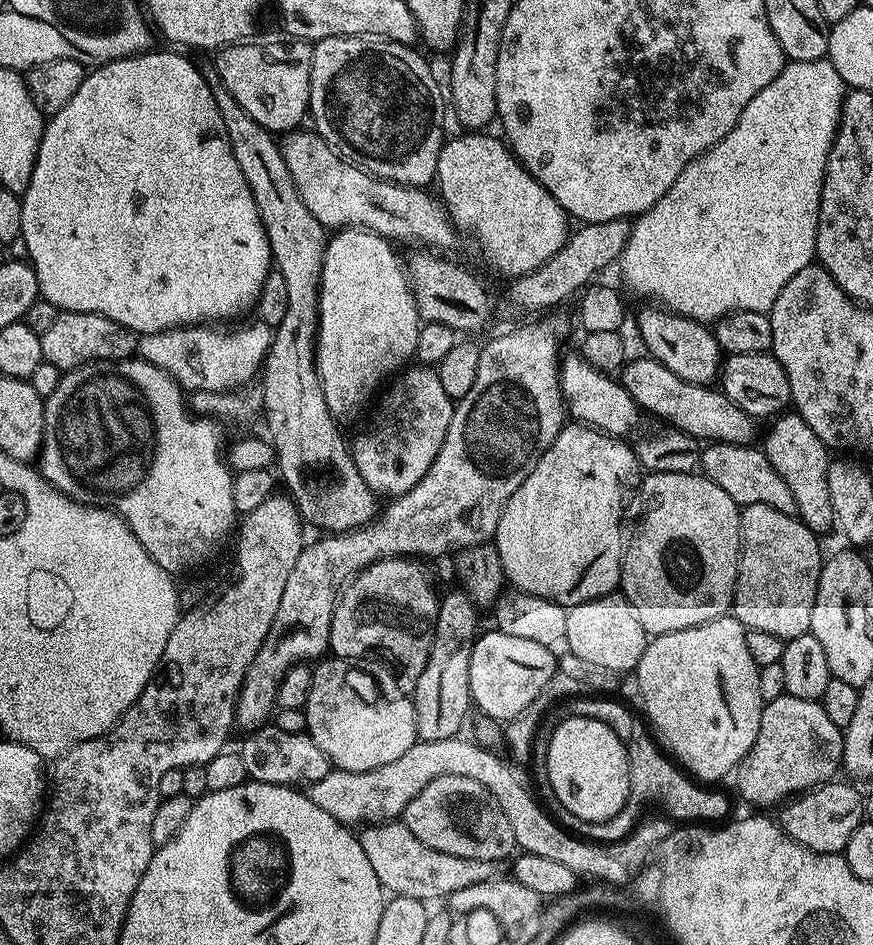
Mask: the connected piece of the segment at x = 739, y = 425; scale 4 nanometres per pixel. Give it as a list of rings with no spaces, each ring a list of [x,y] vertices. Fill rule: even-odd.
[[[629,359],[619,369],[618,383],[627,390],[636,407],[645,413],[654,412],[672,423],[681,433],[695,436],[700,442],[723,442],[726,444],[748,444],[752,436],[753,417],[748,416],[738,405],[725,398],[723,391],[710,390],[711,387],[691,384],[678,374],[666,370],[657,360]]]

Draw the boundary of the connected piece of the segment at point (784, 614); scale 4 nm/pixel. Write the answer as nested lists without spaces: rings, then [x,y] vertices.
[[[745,504],[740,508],[740,572],[736,576],[734,615],[745,629],[766,630],[786,642],[809,635],[822,567],[820,544],[816,540],[819,540],[817,533],[802,519],[782,514],[782,510],[774,510],[774,506]]]

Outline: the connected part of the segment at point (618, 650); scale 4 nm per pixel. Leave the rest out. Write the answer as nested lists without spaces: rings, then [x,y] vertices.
[[[623,594],[599,596],[597,600],[573,604],[566,614],[563,643],[567,651],[578,654],[586,662],[606,666],[621,674],[631,673],[638,666],[650,637],[638,618],[638,610]]]

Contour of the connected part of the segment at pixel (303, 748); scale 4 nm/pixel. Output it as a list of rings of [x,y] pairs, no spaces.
[[[259,726],[251,729],[247,735],[238,745],[238,751],[246,765],[249,781],[257,784],[311,786],[326,778],[330,771],[328,759],[307,734],[286,734],[286,730],[275,726]]]

